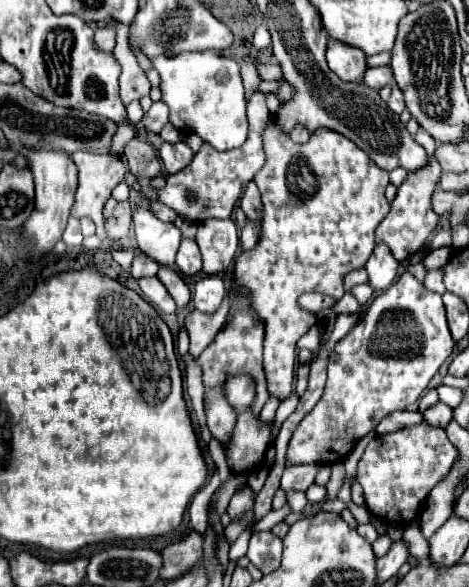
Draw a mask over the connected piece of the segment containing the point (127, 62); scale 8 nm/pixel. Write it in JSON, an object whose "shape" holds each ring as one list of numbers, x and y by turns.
{"shape":[[110,20,106,28,114,26,116,30,116,48,114,48,114,58,121,66,120,74,120,98,124,106,128,106,134,100,140,100,142,96,148,96,150,92,150,82,144,74,144,70,138,66,136,56,128,48,128,26,120,24,118,20]]}

